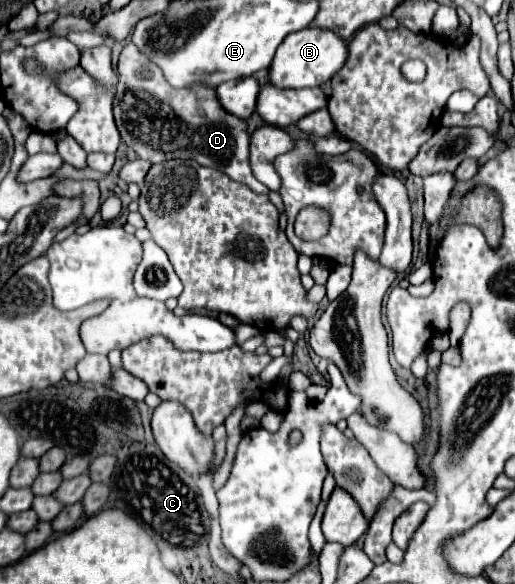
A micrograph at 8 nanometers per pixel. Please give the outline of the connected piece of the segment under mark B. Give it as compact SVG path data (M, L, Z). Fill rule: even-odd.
M318 26L304 28L304 30L288 34L284 44L280 44L280 48L276 50L276 60L272 62L272 68L270 68L270 82L280 84L280 88L314 88L314 86L322 86L336 72L342 70L346 58L348 58L348 44L336 32L326 30L326 28L318 28Z

